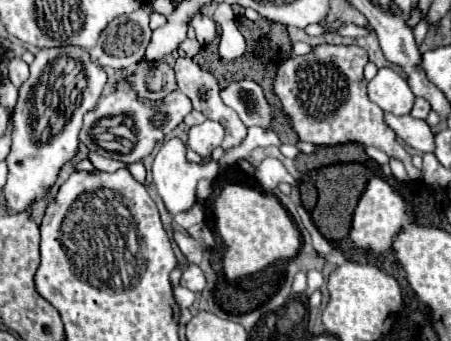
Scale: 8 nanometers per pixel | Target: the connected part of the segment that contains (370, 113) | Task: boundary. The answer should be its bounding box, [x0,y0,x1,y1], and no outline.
[275,45,421,180]

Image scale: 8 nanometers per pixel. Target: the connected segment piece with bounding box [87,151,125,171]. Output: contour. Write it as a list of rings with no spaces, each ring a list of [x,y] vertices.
[[[89,151],[87,159],[93,163],[93,167],[95,167],[97,171],[115,171],[115,169],[119,169],[119,167],[125,167],[125,163],[115,161],[115,159],[107,159],[107,157],[103,157],[103,155],[95,153],[95,151]]]

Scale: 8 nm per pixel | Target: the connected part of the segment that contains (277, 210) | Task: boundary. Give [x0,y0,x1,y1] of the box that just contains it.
[215,183,301,281]

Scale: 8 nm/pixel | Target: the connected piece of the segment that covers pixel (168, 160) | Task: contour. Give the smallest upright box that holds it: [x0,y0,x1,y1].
[153,137,215,215]

